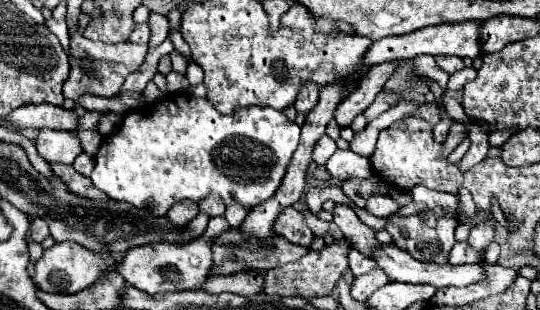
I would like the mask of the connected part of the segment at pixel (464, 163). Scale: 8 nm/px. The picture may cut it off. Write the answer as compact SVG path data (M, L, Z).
M474 123L471 124L468 137L470 139L469 150L459 162L459 168L462 172L468 171L475 164L485 159L489 150L489 135L480 130L478 125Z

